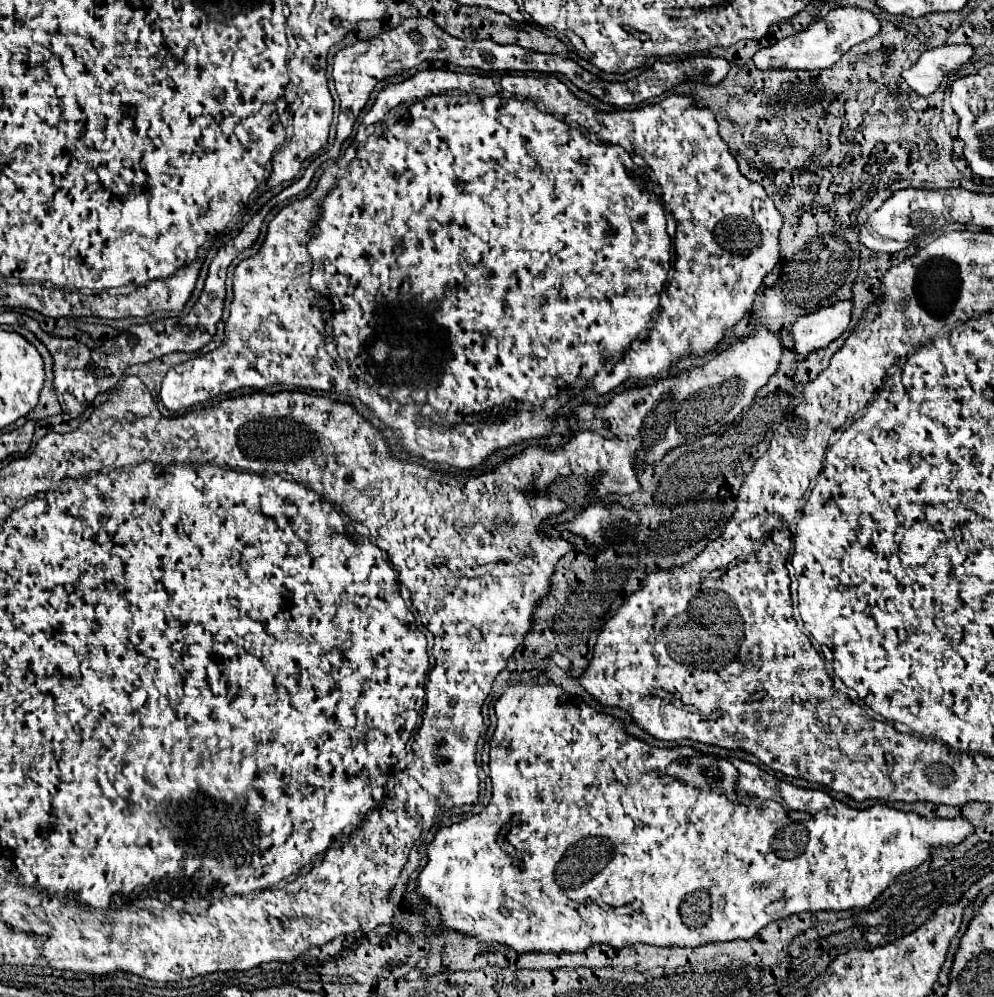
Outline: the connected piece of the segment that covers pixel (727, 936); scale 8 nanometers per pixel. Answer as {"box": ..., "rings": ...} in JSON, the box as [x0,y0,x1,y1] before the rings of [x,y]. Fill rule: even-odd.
{"box":[417,683,973,953],"rings":[[[519,683],[509,687],[495,703],[497,729],[491,739],[491,761],[489,775],[493,781],[493,797],[491,803],[479,813],[457,825],[441,827],[427,847],[429,863],[419,873],[417,893],[423,895],[431,905],[435,905],[441,913],[441,919],[447,927],[467,933],[481,943],[505,943],[513,947],[517,953],[527,951],[583,951],[593,943],[607,943],[611,947],[631,947],[635,943],[647,943],[657,947],[699,947],[713,941],[733,941],[733,939],[751,939],[761,927],[771,921],[789,917],[793,913],[803,911],[841,911],[853,907],[869,907],[883,889],[889,887],[901,873],[921,865],[931,857],[931,847],[947,845],[953,847],[961,843],[969,833],[973,833],[973,825],[963,817],[957,819],[925,819],[915,813],[905,813],[887,805],[873,805],[871,809],[851,809],[835,799],[831,799],[825,791],[801,789],[791,783],[785,783],[767,771],[759,769],[753,763],[745,763],[741,759],[733,759],[733,767],[739,771],[741,779],[735,785],[737,795],[749,795],[759,803],[743,805],[729,803],[725,795],[703,793],[697,787],[687,787],[679,779],[671,779],[657,769],[669,765],[667,749],[649,747],[647,743],[629,737],[623,731],[623,723],[613,719],[611,715],[597,713],[589,709],[589,705],[581,701],[573,701],[573,697],[565,697],[563,689],[557,685],[535,685],[535,683]],[[781,901],[781,907],[769,907],[771,903]]]}

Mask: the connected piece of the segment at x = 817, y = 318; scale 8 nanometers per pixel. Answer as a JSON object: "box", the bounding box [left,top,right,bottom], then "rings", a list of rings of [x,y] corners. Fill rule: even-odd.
{"box":[791,301,853,355],"rings":[[[837,301],[831,307],[799,317],[799,321],[791,329],[795,353],[809,355],[811,351],[823,349],[831,341],[841,337],[841,333],[849,327],[851,307],[853,301]]]}

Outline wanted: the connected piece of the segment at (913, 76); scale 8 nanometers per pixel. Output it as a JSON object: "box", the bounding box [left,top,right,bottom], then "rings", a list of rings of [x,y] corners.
{"box":[903,45,973,97],"rings":[[[943,45],[937,49],[925,51],[911,69],[903,71],[903,79],[913,91],[927,97],[939,87],[941,79],[949,71],[959,69],[971,57],[973,57],[971,45]]]}

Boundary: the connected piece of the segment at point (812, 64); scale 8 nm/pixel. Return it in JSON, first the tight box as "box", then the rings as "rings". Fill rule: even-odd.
{"box":[753,7,881,69],"rings":[[[837,7],[829,11],[823,19],[815,21],[809,29],[791,35],[787,39],[777,41],[771,47],[759,49],[753,55],[753,63],[757,69],[825,69],[835,65],[843,53],[847,53],[853,45],[871,39],[881,31],[879,19],[865,9],[859,7]]]}

